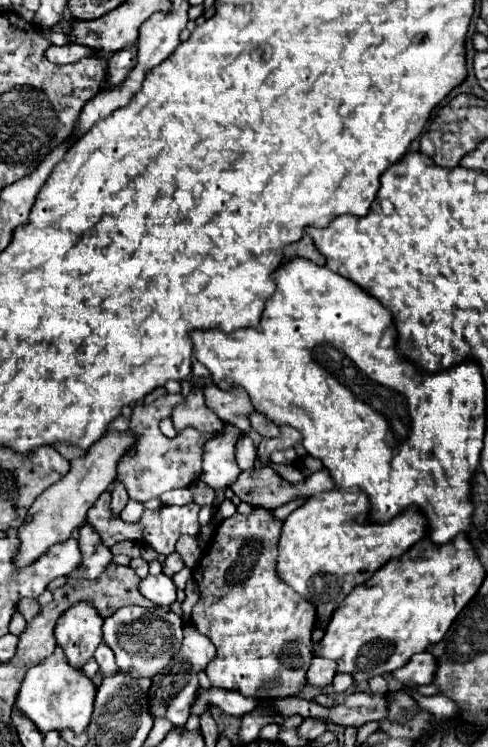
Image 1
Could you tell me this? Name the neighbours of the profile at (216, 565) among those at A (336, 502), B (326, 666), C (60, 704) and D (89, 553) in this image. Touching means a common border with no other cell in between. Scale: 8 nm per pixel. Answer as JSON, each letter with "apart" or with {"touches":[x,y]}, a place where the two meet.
{"A":{"touches":[285,581]},"B":{"touches":[307,669]},"C":"apart","D":"apart"}

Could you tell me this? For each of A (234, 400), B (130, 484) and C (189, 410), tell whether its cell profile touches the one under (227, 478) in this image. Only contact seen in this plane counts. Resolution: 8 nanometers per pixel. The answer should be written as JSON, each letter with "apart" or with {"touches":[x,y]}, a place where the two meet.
{"A":{"touches":[234,426]},"B":{"touches":[201,455]},"C":{"touches":[219,430]}}

